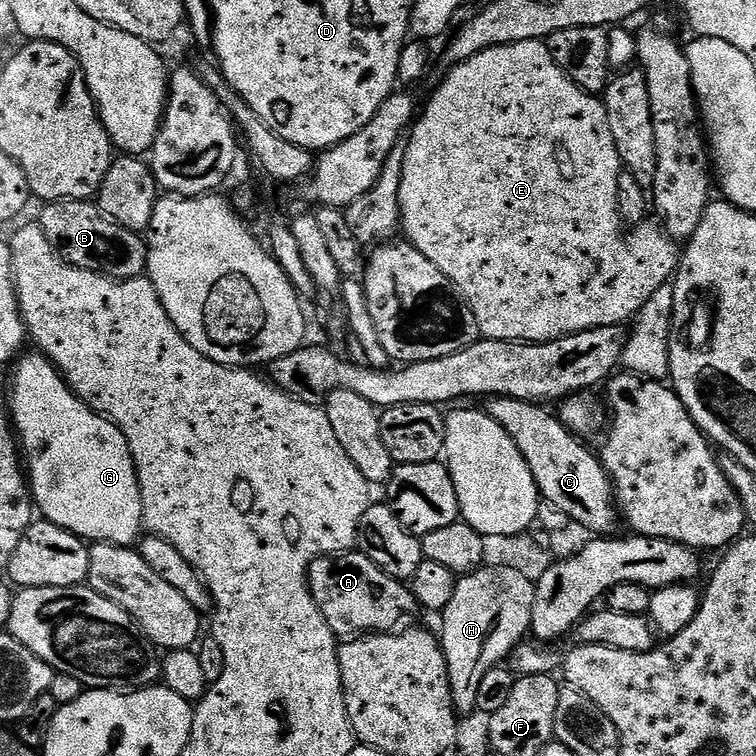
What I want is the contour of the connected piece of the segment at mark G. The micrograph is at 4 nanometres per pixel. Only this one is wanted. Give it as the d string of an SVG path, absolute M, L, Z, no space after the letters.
M24 354L17 359L14 371L10 376L10 415L12 426L18 437L18 447L26 457L26 475L28 486L32 494L33 505L38 509L39 515L45 520L49 520L54 526L62 526L67 532L74 533L85 542L99 542L102 544L123 544L127 545L128 540L128 507L133 507L134 498L140 495L140 483L136 477L136 467L134 458L130 454L130 446L122 434L122 430L117 424L113 424L106 416L101 416L88 404L83 404L72 392L72 387L67 380L57 372L52 361L43 354L28 356Z

